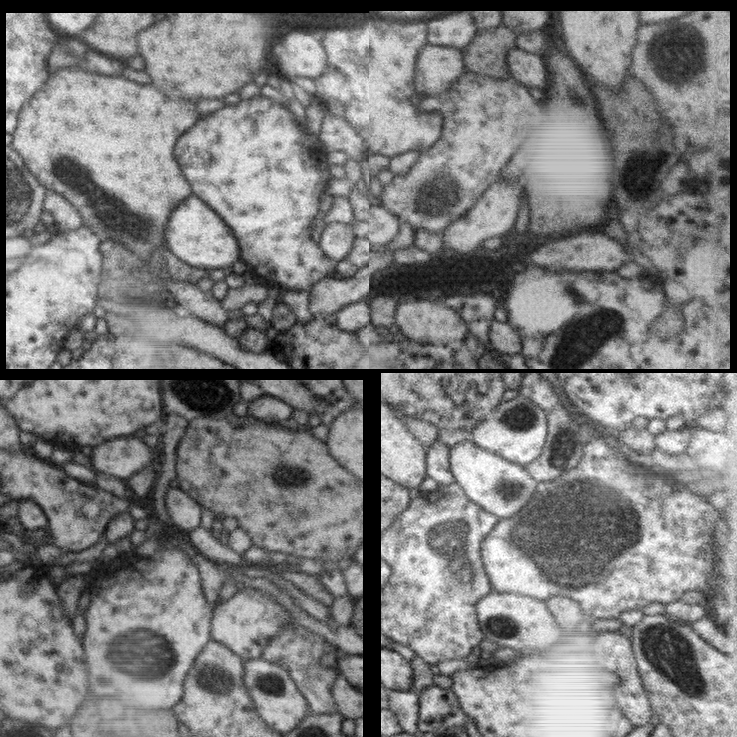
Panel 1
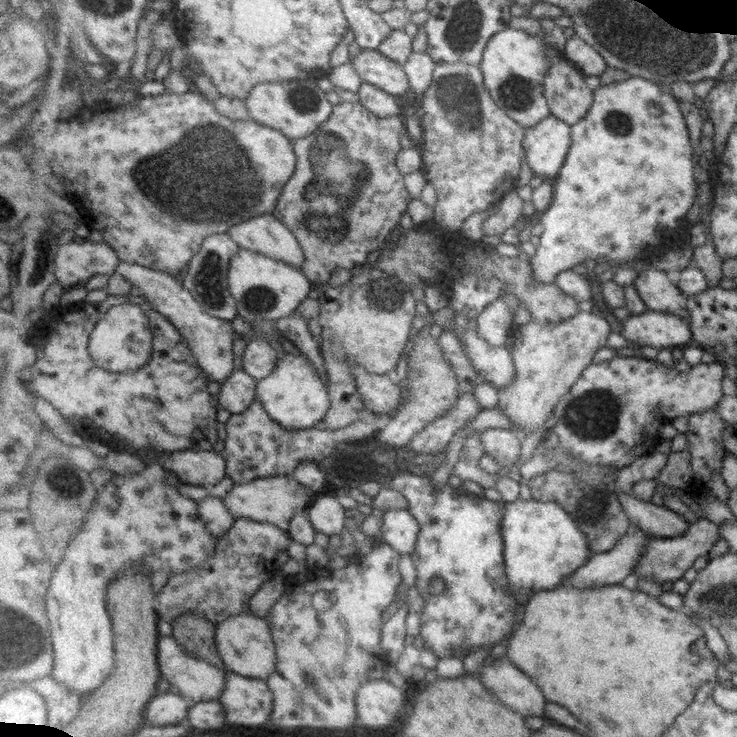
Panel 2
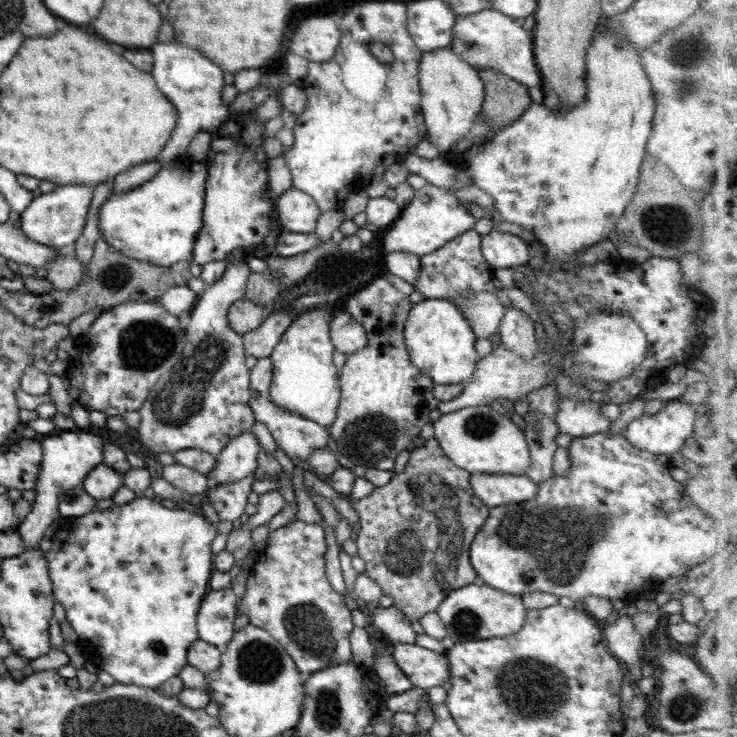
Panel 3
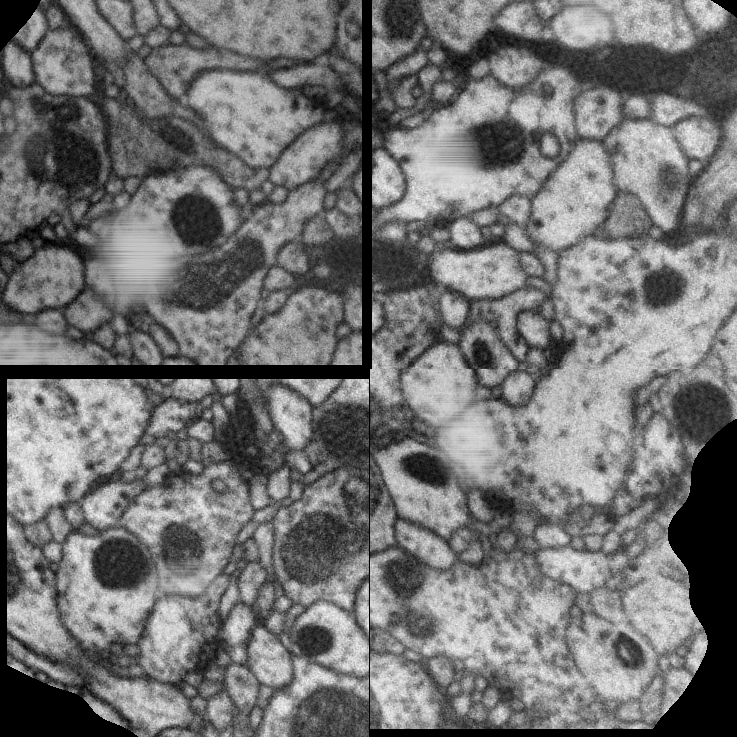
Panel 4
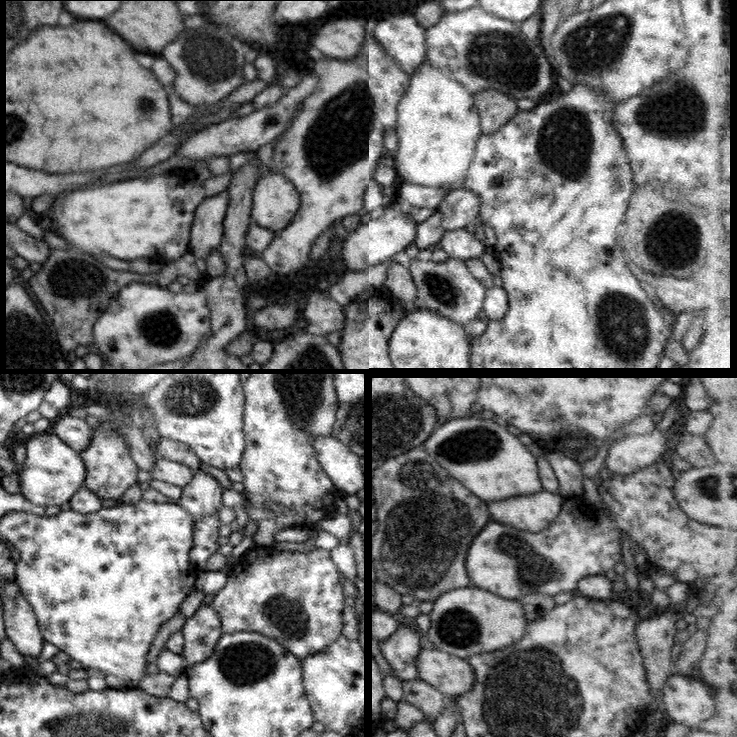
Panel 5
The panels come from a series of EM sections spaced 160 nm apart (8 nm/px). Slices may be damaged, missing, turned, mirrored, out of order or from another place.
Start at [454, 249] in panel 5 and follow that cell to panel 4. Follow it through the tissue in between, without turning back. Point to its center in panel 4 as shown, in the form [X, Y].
[533, 329]

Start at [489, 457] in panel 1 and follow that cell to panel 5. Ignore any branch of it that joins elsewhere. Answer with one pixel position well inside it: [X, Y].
[534, 513]

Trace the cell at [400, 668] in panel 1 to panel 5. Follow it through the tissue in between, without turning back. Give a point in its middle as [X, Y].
[451, 676]

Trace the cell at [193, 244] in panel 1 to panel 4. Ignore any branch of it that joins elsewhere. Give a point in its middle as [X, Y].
[249, 115]

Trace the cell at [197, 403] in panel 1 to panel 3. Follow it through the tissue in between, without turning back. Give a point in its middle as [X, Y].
[298, 438]

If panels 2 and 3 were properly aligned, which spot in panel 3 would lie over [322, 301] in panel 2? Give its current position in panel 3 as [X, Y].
[425, 428]

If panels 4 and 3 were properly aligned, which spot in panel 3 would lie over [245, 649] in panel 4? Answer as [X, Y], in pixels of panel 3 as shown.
[405, 667]

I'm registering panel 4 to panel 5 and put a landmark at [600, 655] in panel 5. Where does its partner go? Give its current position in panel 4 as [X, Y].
[412, 716]

